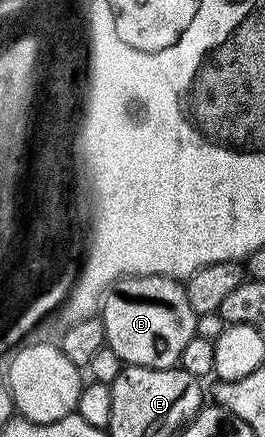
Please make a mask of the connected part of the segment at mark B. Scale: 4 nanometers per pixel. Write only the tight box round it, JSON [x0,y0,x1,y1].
[100,275,198,370]

